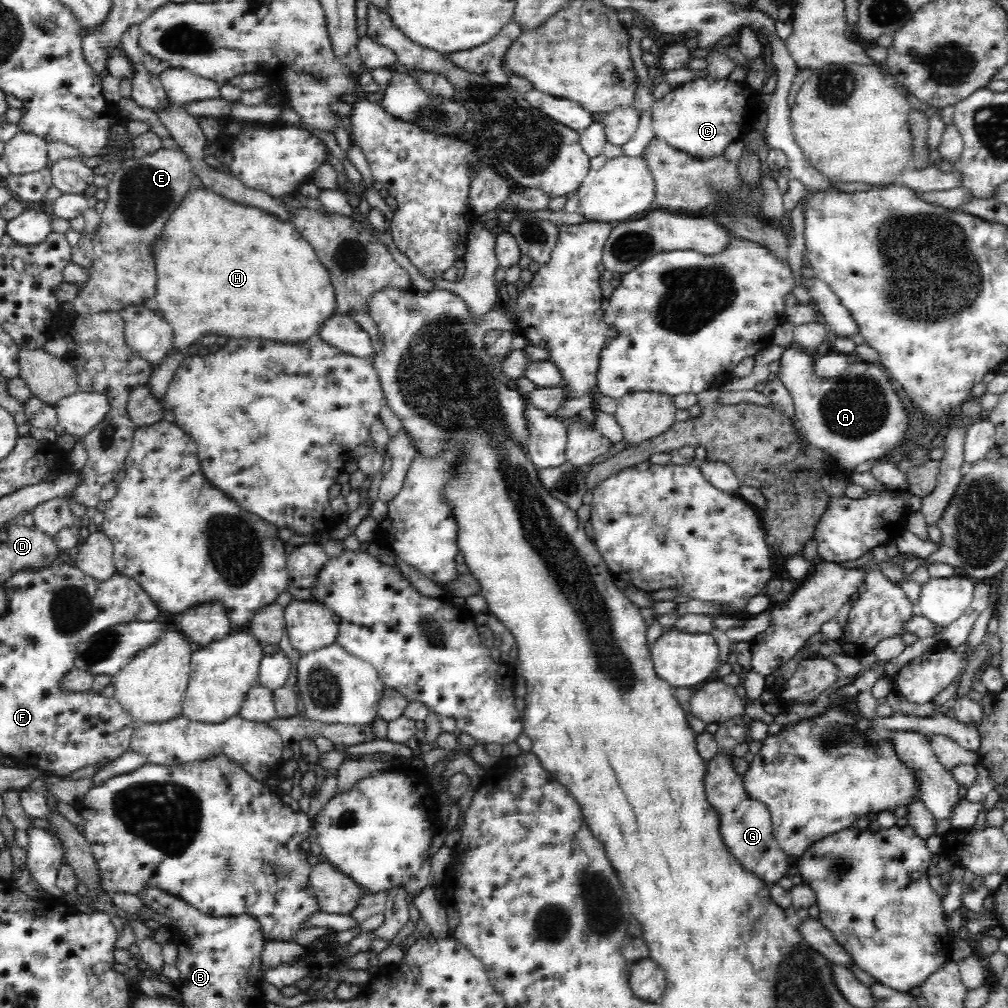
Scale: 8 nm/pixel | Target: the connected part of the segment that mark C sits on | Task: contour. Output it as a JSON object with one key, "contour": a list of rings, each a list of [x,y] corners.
{"contour":[[[696,80],[672,90],[664,100],[656,100],[651,112],[653,132],[676,150],[706,162],[718,158],[726,147],[741,141],[754,129],[758,116],[763,113],[758,97],[759,92],[750,89],[746,82]]]}

